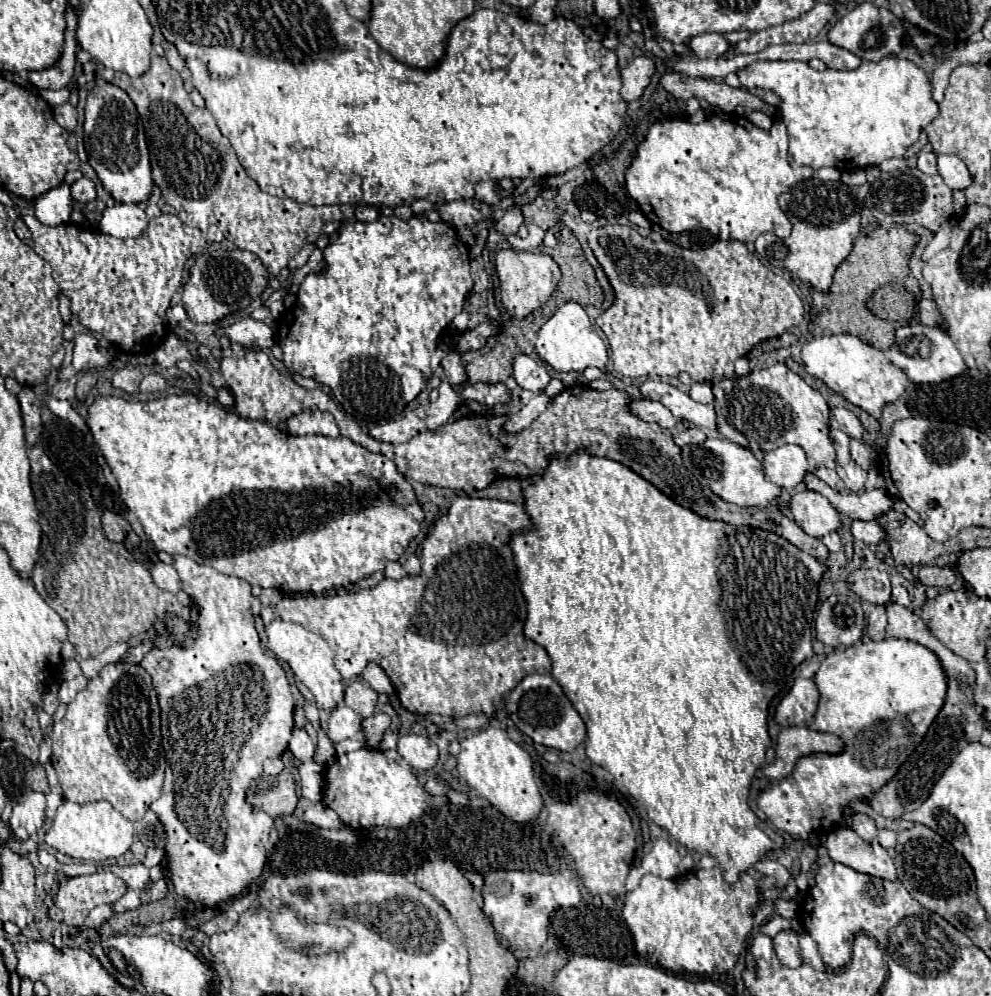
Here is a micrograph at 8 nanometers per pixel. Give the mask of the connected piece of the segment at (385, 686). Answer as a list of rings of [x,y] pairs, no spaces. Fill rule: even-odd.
[[[371,662],[371,664],[367,664],[367,668],[363,670],[363,680],[377,692],[377,694],[393,694],[393,686],[391,686],[391,680],[387,678],[387,674],[375,664],[375,662]]]

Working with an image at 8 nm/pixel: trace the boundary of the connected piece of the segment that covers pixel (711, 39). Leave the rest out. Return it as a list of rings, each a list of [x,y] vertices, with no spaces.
[[[701,34],[689,42],[689,48],[695,52],[697,58],[719,58],[721,54],[729,52],[733,44],[721,34]]]

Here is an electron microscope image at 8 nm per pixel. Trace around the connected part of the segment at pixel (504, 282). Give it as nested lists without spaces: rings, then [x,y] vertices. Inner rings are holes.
[[[499,250],[495,257],[495,270],[499,280],[499,294],[505,312],[511,318],[527,317],[540,308],[553,294],[557,294],[557,285],[561,279],[561,268],[557,262],[543,252],[521,252],[521,250]]]

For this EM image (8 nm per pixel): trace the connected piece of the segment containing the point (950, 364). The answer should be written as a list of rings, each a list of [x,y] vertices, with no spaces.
[[[907,324],[897,328],[895,342],[889,348],[889,360],[893,366],[901,368],[905,376],[915,384],[935,384],[949,378],[959,376],[965,370],[963,356],[959,354],[957,346],[951,338],[937,326],[923,326],[923,324]]]

